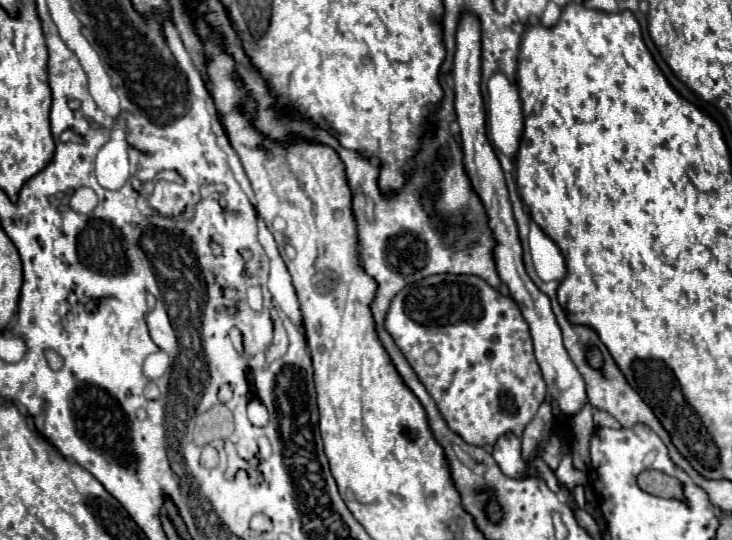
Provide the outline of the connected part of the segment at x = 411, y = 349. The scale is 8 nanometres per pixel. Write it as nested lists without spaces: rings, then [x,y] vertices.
[[[432,275],[404,287],[388,309],[386,329],[426,385],[448,427],[470,445],[494,445],[498,437],[508,433],[520,437],[544,403],[546,385],[534,357],[528,323],[510,297],[504,297],[480,277]]]

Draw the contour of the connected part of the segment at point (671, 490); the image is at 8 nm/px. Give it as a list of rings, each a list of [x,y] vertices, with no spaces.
[[[644,471],[638,477],[638,485],[658,497],[672,497],[672,499],[684,499],[682,497],[682,485],[674,477],[660,473],[660,471]]]

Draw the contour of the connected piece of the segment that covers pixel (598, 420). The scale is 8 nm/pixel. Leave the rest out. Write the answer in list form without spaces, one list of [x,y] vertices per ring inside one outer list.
[[[594,409],[592,411],[592,417],[594,417],[594,425],[596,427],[614,427],[614,429],[620,427],[620,423],[612,415],[608,415],[608,413],[600,411],[600,409]]]

